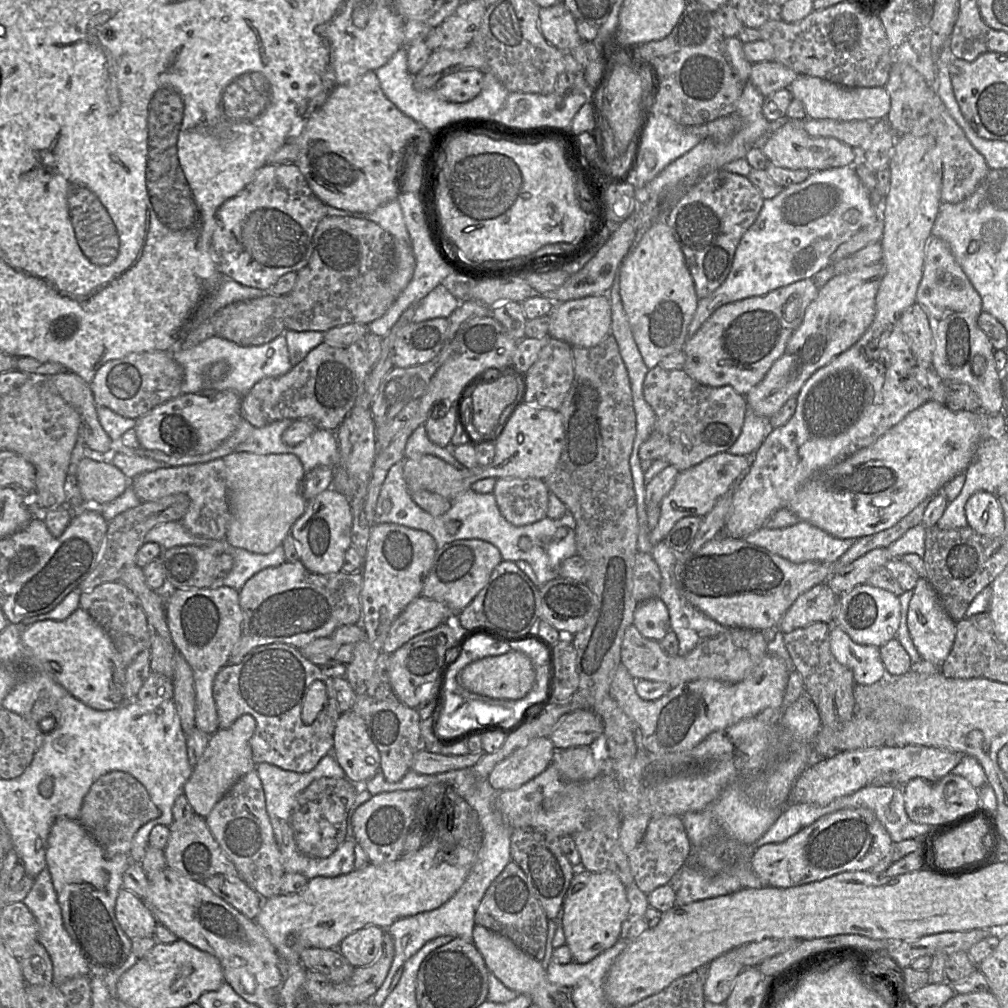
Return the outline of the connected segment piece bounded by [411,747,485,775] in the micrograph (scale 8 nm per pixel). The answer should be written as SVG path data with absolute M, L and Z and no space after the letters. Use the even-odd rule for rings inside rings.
M421 747L414 754L411 769L422 775L439 774L471 767L484 755L484 752L470 752L461 756L443 755L429 752Z

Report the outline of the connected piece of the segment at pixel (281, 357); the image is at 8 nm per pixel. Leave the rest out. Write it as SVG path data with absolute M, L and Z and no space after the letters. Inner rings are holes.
M284 334L259 346L240 346L224 338L213 336L189 349L180 349L177 345L171 351L174 360L184 370L181 394L198 394L203 390L211 389L217 392L232 391L243 398L261 379L282 376L292 368ZM219 361L225 361L229 371L222 380L210 381L207 377L207 368Z

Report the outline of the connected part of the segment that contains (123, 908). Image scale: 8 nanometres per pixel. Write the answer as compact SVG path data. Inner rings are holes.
M121 888L115 902L115 917L124 933L130 938L153 938L157 921L133 892Z

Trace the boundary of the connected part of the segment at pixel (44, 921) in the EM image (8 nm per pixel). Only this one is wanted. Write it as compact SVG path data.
M46 867L34 879L32 888L22 902L36 919L38 924L38 941L44 946L51 958L53 966L52 983L60 985L75 977L89 975L88 965L79 947L64 927L57 896L49 870Z

